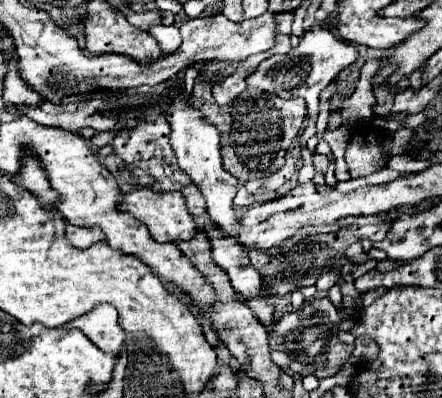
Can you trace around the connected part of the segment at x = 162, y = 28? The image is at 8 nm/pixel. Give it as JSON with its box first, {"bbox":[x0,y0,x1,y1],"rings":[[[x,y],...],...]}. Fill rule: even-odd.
{"bbox":[148,25,182,53],"rings":[[[150,25],[148,31],[150,31],[150,35],[158,41],[162,53],[172,53],[172,51],[176,51],[176,49],[180,47],[180,43],[182,43],[180,33],[178,33],[178,29],[176,29],[174,25],[170,25],[170,27],[168,27],[168,25]]]}

